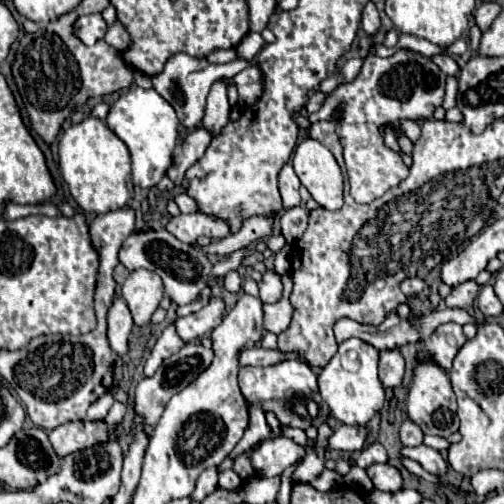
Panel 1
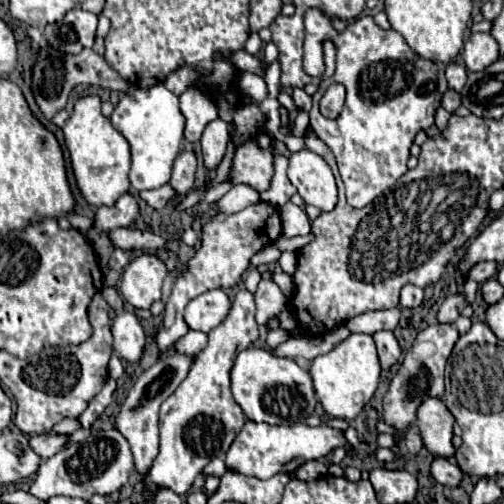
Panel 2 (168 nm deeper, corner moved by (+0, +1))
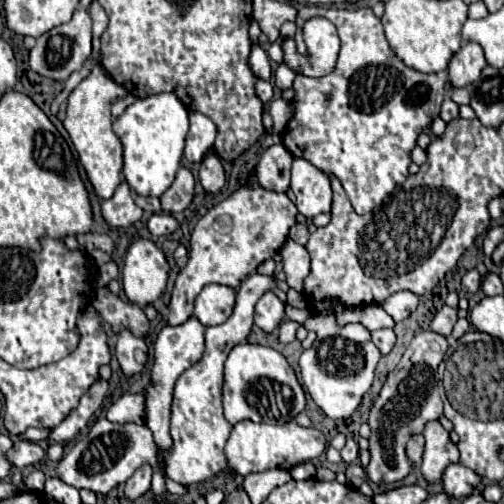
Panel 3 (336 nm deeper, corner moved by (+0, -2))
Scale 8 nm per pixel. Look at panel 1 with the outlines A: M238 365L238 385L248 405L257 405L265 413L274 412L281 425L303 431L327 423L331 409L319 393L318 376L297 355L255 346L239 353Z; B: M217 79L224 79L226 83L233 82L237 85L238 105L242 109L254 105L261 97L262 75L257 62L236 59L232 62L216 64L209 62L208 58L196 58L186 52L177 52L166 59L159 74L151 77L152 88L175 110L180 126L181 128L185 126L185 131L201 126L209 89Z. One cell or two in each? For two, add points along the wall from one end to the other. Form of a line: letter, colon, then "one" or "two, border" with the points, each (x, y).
A: two, border (297, 359), (285, 358), (270, 365), (246, 365), (240, 367)
B: two, border (253, 62), (234, 75), (224, 79)

